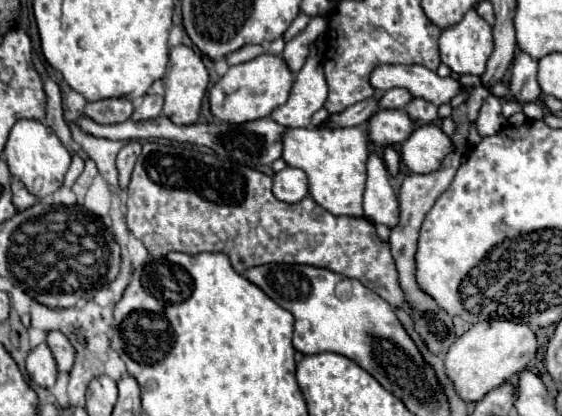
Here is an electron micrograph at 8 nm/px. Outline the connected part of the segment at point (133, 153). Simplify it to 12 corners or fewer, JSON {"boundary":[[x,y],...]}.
{"boundary":[[129,141],[117,155],[119,185],[127,187],[141,143]]}

